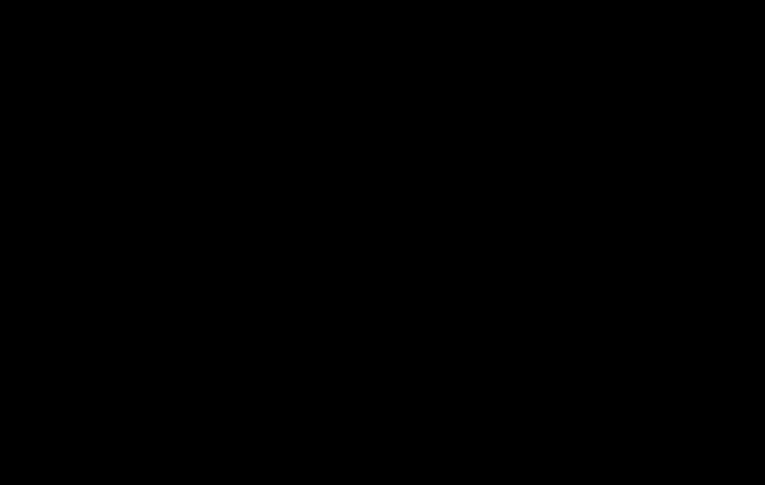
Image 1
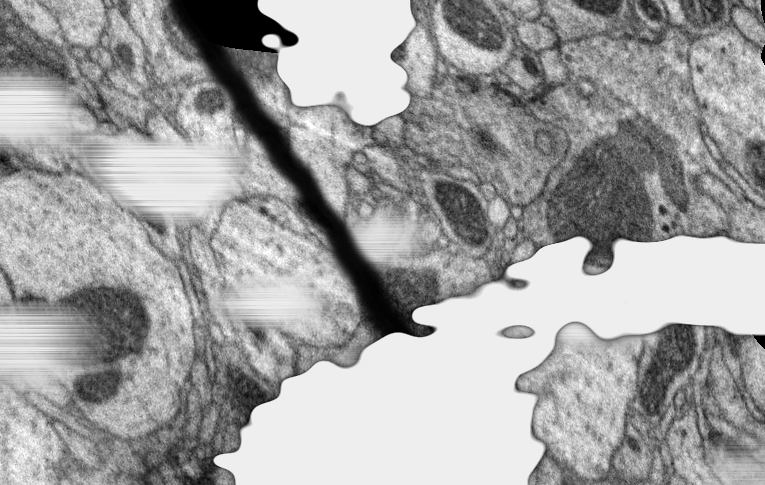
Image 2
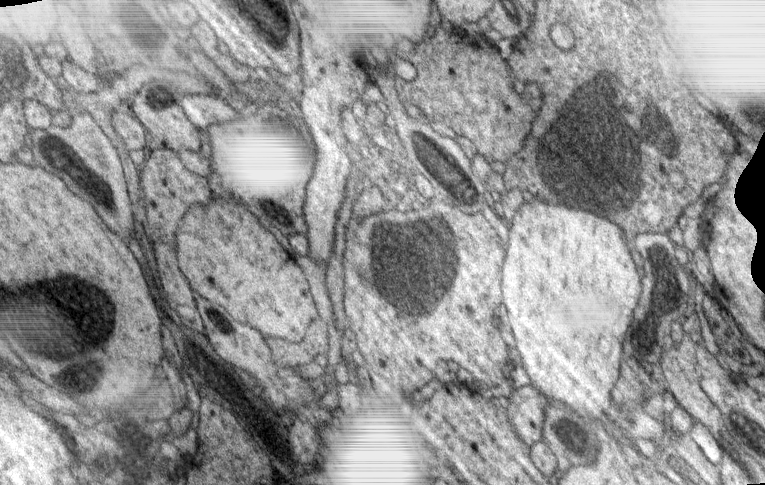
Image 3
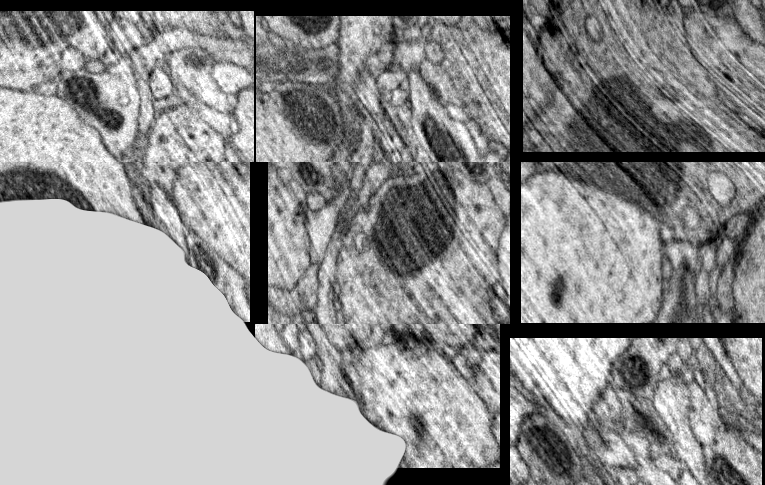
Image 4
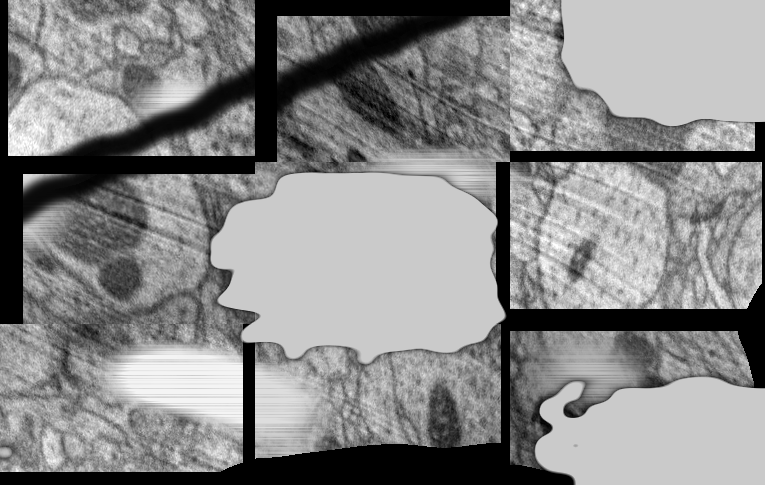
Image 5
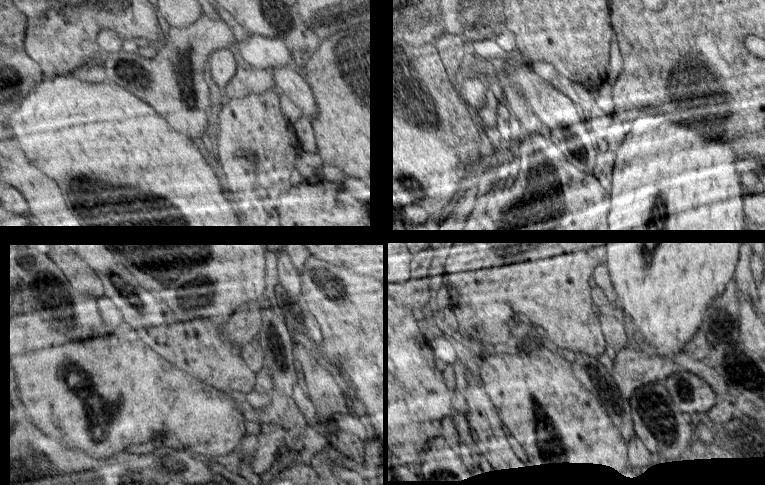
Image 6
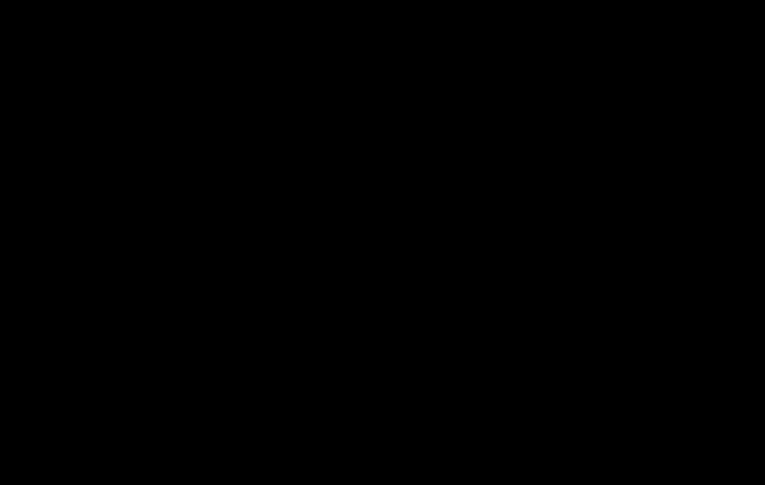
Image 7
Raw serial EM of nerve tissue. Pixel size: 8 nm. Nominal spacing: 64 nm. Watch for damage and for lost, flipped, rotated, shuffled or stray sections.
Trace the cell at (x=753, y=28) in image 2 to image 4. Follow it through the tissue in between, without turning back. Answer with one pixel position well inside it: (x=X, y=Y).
(x=747, y=16)

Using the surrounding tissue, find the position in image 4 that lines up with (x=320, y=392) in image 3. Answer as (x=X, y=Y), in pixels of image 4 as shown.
(x=277, y=333)

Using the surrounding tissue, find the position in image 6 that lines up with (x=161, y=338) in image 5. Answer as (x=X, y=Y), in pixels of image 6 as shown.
(x=267, y=376)

